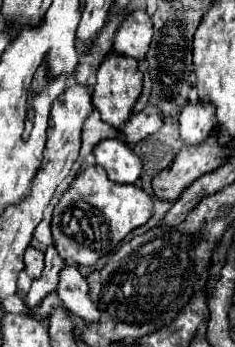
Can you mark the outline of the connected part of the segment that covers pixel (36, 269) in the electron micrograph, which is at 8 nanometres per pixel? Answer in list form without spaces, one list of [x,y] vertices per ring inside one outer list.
[[[28,247],[26,249],[26,255],[24,255],[24,265],[26,265],[26,273],[30,279],[38,279],[42,275],[42,269],[44,269],[44,253],[34,249],[34,247]]]

